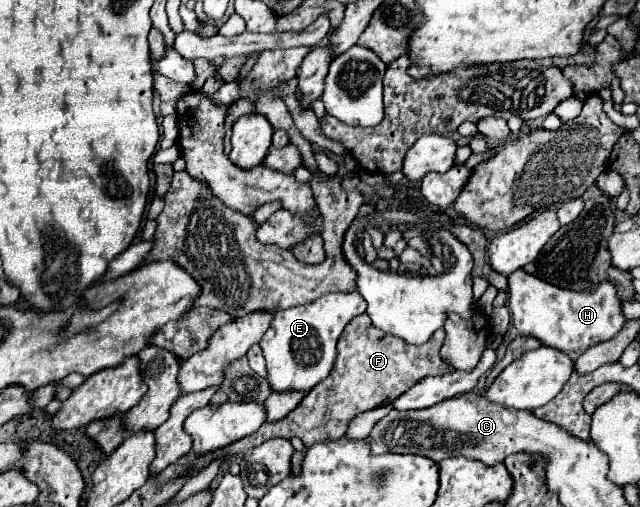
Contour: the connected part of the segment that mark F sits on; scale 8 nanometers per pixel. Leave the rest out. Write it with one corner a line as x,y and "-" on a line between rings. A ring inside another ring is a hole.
361,314
345,326
341,340
337,344
339,352
337,352
337,360
335,360
331,374
325,380
321,380
313,390
309,390
291,414
287,414
285,418
281,418
277,422
263,422
263,426
257,430
257,434
253,432
251,436
245,436
245,438
237,440
235,444
231,444
231,446
211,454
211,456
197,458
193,462
191,462
191,458
183,456
181,460
177,460
169,468
165,468
159,476
159,480
161,482
167,482
169,478
173,480
175,476
189,472
191,468
201,470
215,456
221,456
223,452
225,454
241,454
245,450
255,448
257,444
263,444
265,440
269,440
273,436
283,436
283,438
297,436
303,440
303,444
307,448
317,444
317,442
339,440
347,432
349,420
355,414
371,410
375,406
391,404
395,398
399,398
403,392
407,392
413,384
417,384
425,376
453,372
455,368
449,366
447,362
443,362
443,358
439,356
443,340
445,340
445,330
441,328
433,334
433,338
427,344
413,346
397,336
391,336
391,334
385,334
383,330
377,330
377,326
373,326
373,322
369,322
369,316

